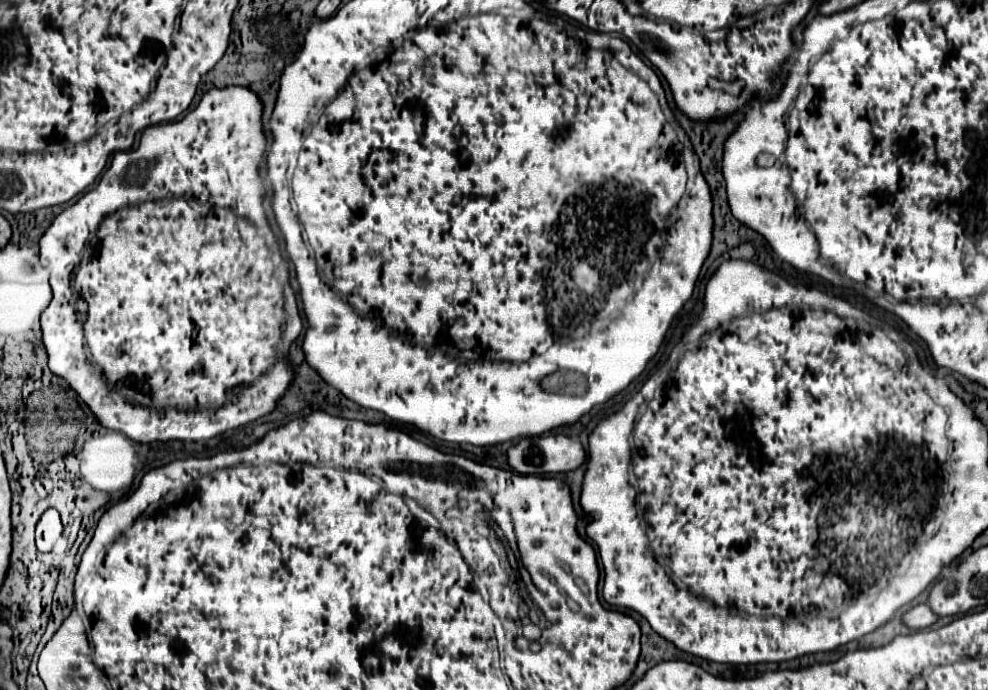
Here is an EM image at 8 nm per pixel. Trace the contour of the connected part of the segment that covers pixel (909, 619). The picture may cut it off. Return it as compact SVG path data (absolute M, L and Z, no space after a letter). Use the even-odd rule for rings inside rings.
M915 605L913 609L909 609L909 611L903 615L905 625L911 627L911 629L927 629L927 627L931 627L937 619L939 619L939 615L935 615L935 613L931 611L931 607L927 607L927 605Z

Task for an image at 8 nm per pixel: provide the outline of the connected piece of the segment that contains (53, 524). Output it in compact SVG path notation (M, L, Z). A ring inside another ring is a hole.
M47 509L43 511L43 515L37 521L37 533L35 533L35 541L37 541L37 549L47 553L53 549L55 541L61 535L61 519L59 513L55 509Z

